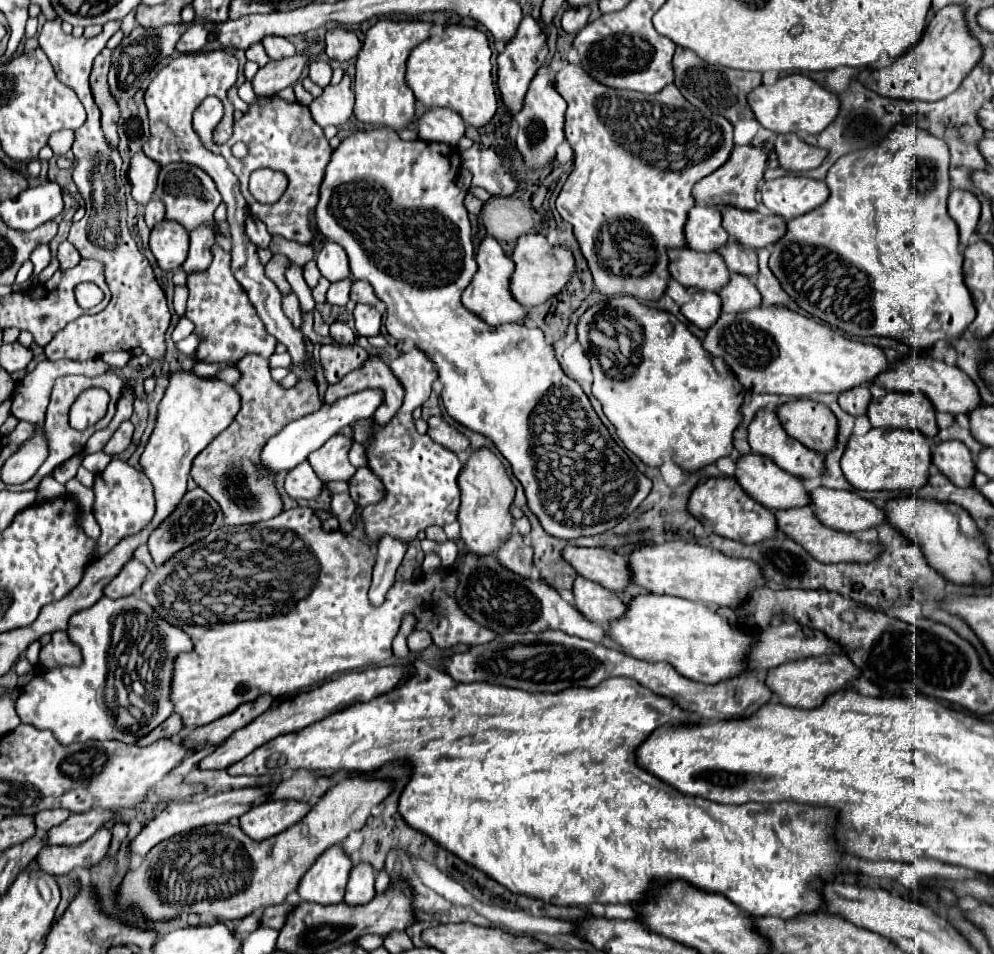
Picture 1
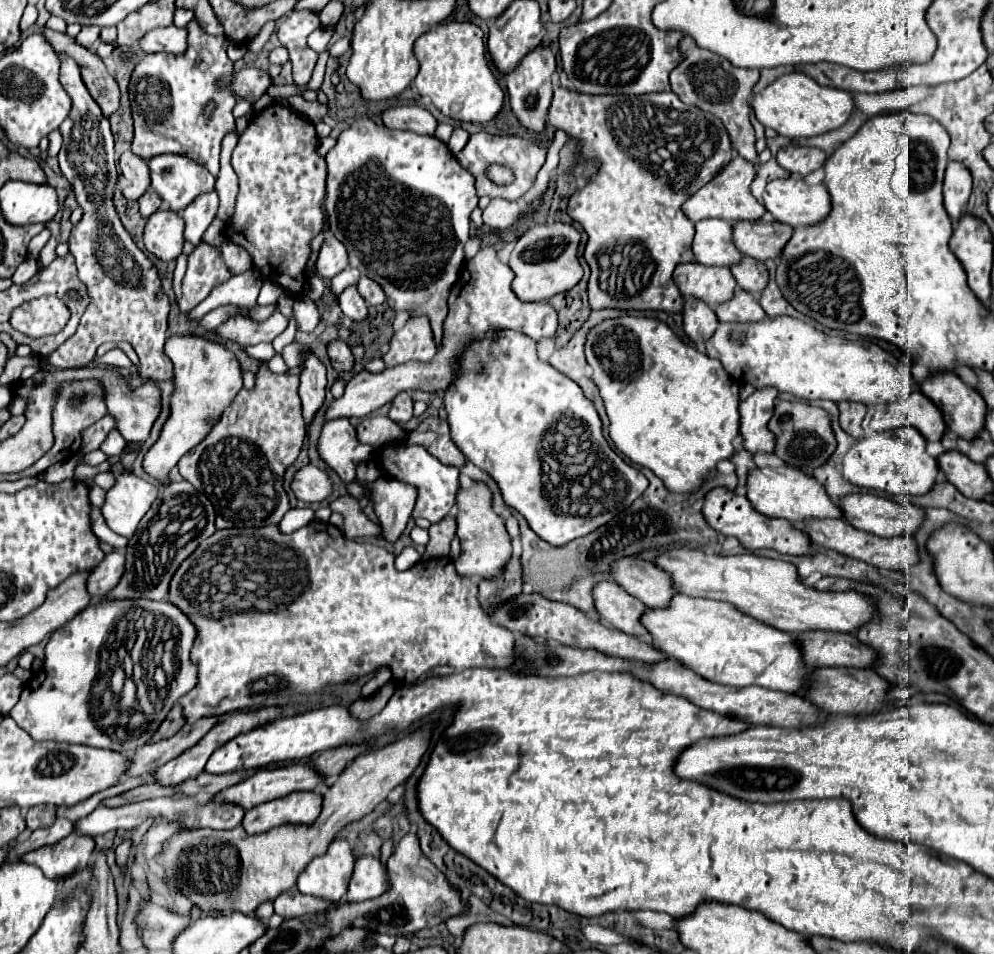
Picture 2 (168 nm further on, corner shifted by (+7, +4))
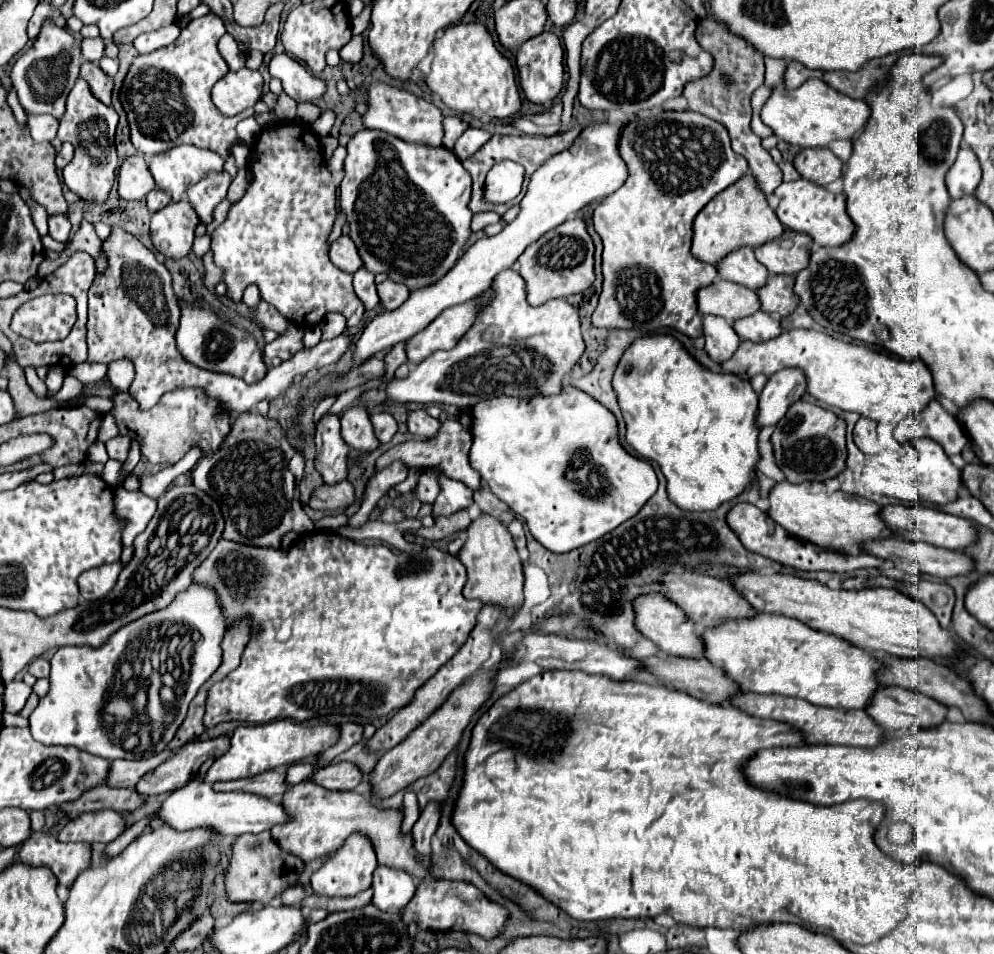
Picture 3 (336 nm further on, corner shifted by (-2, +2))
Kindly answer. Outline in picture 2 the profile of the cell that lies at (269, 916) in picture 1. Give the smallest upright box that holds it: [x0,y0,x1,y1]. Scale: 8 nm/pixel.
[273,887,331,919]

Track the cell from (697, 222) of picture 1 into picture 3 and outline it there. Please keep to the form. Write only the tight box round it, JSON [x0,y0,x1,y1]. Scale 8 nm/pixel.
[718,249,768,291]

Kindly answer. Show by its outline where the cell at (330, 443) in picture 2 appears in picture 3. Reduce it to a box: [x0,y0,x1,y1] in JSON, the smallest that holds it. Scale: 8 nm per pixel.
[342,405,380,451]

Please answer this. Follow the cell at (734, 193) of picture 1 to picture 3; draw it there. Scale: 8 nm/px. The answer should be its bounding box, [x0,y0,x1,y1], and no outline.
[692,177,784,267]

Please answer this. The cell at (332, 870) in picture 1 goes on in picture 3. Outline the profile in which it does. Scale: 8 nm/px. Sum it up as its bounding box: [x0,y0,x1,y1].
[312,833,376,897]

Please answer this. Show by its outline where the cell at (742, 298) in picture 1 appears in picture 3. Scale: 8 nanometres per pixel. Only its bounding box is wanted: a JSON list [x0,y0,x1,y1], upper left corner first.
[732,311,782,343]

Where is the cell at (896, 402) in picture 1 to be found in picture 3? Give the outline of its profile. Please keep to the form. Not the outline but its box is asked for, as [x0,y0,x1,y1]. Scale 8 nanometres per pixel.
[894,401,968,455]

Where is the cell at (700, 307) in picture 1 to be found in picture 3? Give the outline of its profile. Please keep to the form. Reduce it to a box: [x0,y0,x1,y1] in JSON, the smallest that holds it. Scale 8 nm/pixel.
[704,317,742,363]

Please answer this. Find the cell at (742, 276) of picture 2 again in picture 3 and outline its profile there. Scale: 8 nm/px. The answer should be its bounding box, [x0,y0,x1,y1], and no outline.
[758,277,798,317]

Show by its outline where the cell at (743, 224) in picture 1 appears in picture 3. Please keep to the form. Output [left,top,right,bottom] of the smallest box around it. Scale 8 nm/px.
[754,231,812,275]

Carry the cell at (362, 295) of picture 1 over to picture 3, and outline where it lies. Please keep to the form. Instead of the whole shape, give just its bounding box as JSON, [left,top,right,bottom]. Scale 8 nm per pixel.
[378,279,410,311]

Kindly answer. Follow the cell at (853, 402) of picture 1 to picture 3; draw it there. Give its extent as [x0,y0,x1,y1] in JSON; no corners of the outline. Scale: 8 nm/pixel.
[854,417,880,457]

